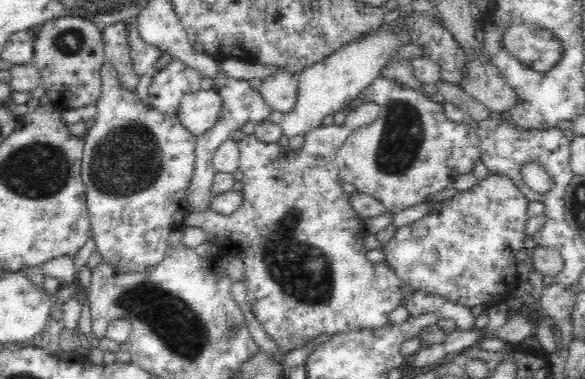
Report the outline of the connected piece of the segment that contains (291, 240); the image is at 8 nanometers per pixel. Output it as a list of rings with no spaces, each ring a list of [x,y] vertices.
[[[363,102],[357,106],[354,110],[351,110],[345,117],[345,124],[340,125],[319,125],[317,128],[313,128],[310,132],[304,135],[305,142],[300,150],[289,150],[283,148],[279,143],[264,143],[255,137],[255,135],[243,135],[238,140],[237,146],[239,147],[239,164],[238,170],[243,173],[244,190],[241,192],[243,196],[243,203],[241,207],[233,214],[229,216],[221,216],[216,214],[213,208],[209,210],[203,210],[203,212],[188,212],[185,218],[183,227],[195,226],[197,228],[203,228],[203,231],[209,235],[209,237],[215,238],[217,246],[224,249],[228,249],[233,252],[233,255],[241,259],[241,265],[244,266],[244,283],[246,288],[247,303],[251,305],[251,312],[255,315],[255,319],[259,321],[259,324],[263,325],[267,336],[280,348],[280,351],[287,353],[294,348],[301,348],[317,338],[320,334],[334,335],[340,332],[358,331],[361,329],[377,329],[389,324],[389,314],[391,314],[400,305],[405,304],[409,311],[409,317],[422,316],[423,314],[436,313],[439,314],[439,318],[446,320],[453,320],[456,325],[456,330],[471,330],[475,327],[475,318],[471,310],[465,306],[445,300],[438,294],[431,294],[431,292],[425,292],[424,290],[414,290],[411,298],[403,297],[403,281],[395,274],[395,271],[387,264],[375,264],[367,260],[367,248],[365,248],[364,238],[368,235],[367,230],[362,225],[363,218],[359,217],[355,210],[351,207],[350,196],[347,192],[343,191],[341,187],[342,181],[339,179],[339,170],[333,166],[334,158],[338,148],[344,143],[344,140],[358,127],[371,123],[378,115],[380,111],[379,105],[375,102]]]

